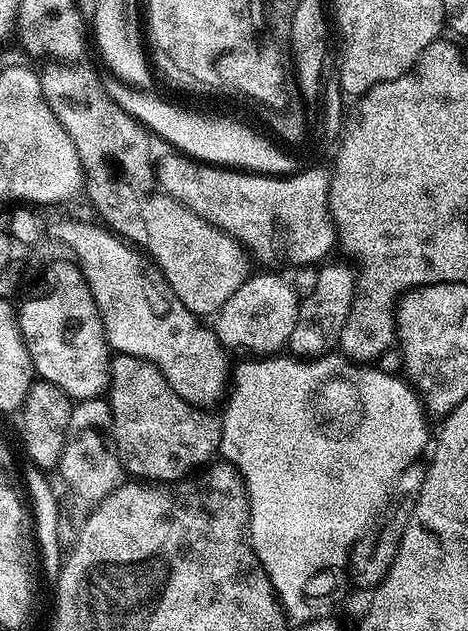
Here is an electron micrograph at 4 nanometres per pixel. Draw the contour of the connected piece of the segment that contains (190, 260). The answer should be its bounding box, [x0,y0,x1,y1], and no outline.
[39,64,253,316]

